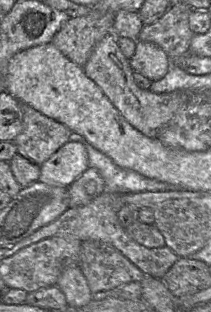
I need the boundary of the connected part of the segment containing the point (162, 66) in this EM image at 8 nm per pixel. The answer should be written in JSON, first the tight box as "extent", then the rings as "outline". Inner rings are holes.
{"extent":[129,40,172,81],"outline":[[[136,40],[135,52],[129,63],[133,71],[150,81],[162,79],[172,67],[172,60],[161,47],[141,40]]]}

